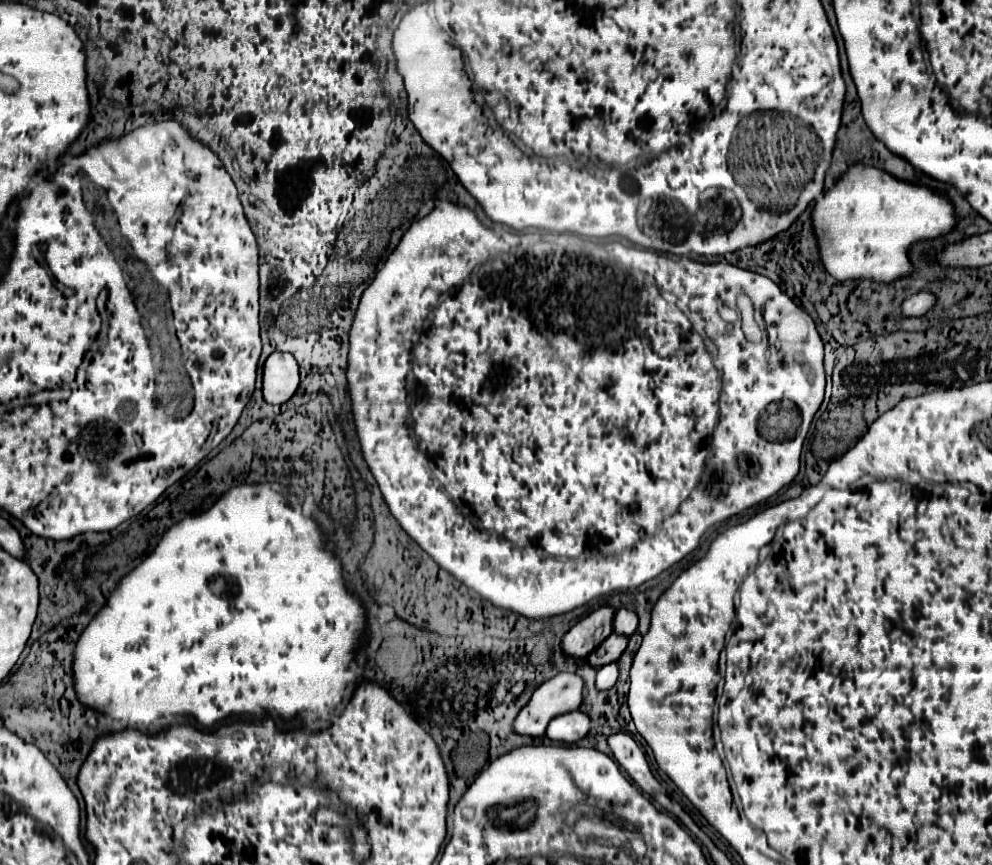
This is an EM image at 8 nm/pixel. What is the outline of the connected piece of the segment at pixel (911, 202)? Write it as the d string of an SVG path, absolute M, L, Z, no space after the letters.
M865 164L851 166L849 172L837 182L837 186L815 202L813 210L813 228L819 240L823 266L839 282L849 278L893 282L901 276L907 276L913 272L913 266L907 260L907 248L911 246L911 242L933 240L939 234L951 232L953 226L955 226L955 210L951 200L935 194L931 188L925 186L897 182L897 178L889 176L887 172Z

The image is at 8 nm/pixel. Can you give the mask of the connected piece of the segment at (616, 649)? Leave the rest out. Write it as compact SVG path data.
M611 634L597 650L593 650L589 654L589 664L593 666L603 666L603 664L609 664L609 662L615 662L619 660L619 656L625 652L627 648L627 642L629 642L629 636L621 636L621 634Z

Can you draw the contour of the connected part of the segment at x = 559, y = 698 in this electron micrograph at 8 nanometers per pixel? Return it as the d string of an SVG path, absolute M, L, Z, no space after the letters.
M561 672L543 682L529 704L519 712L515 720L515 732L527 736L543 736L551 718L577 710L583 702L583 680L573 672Z

